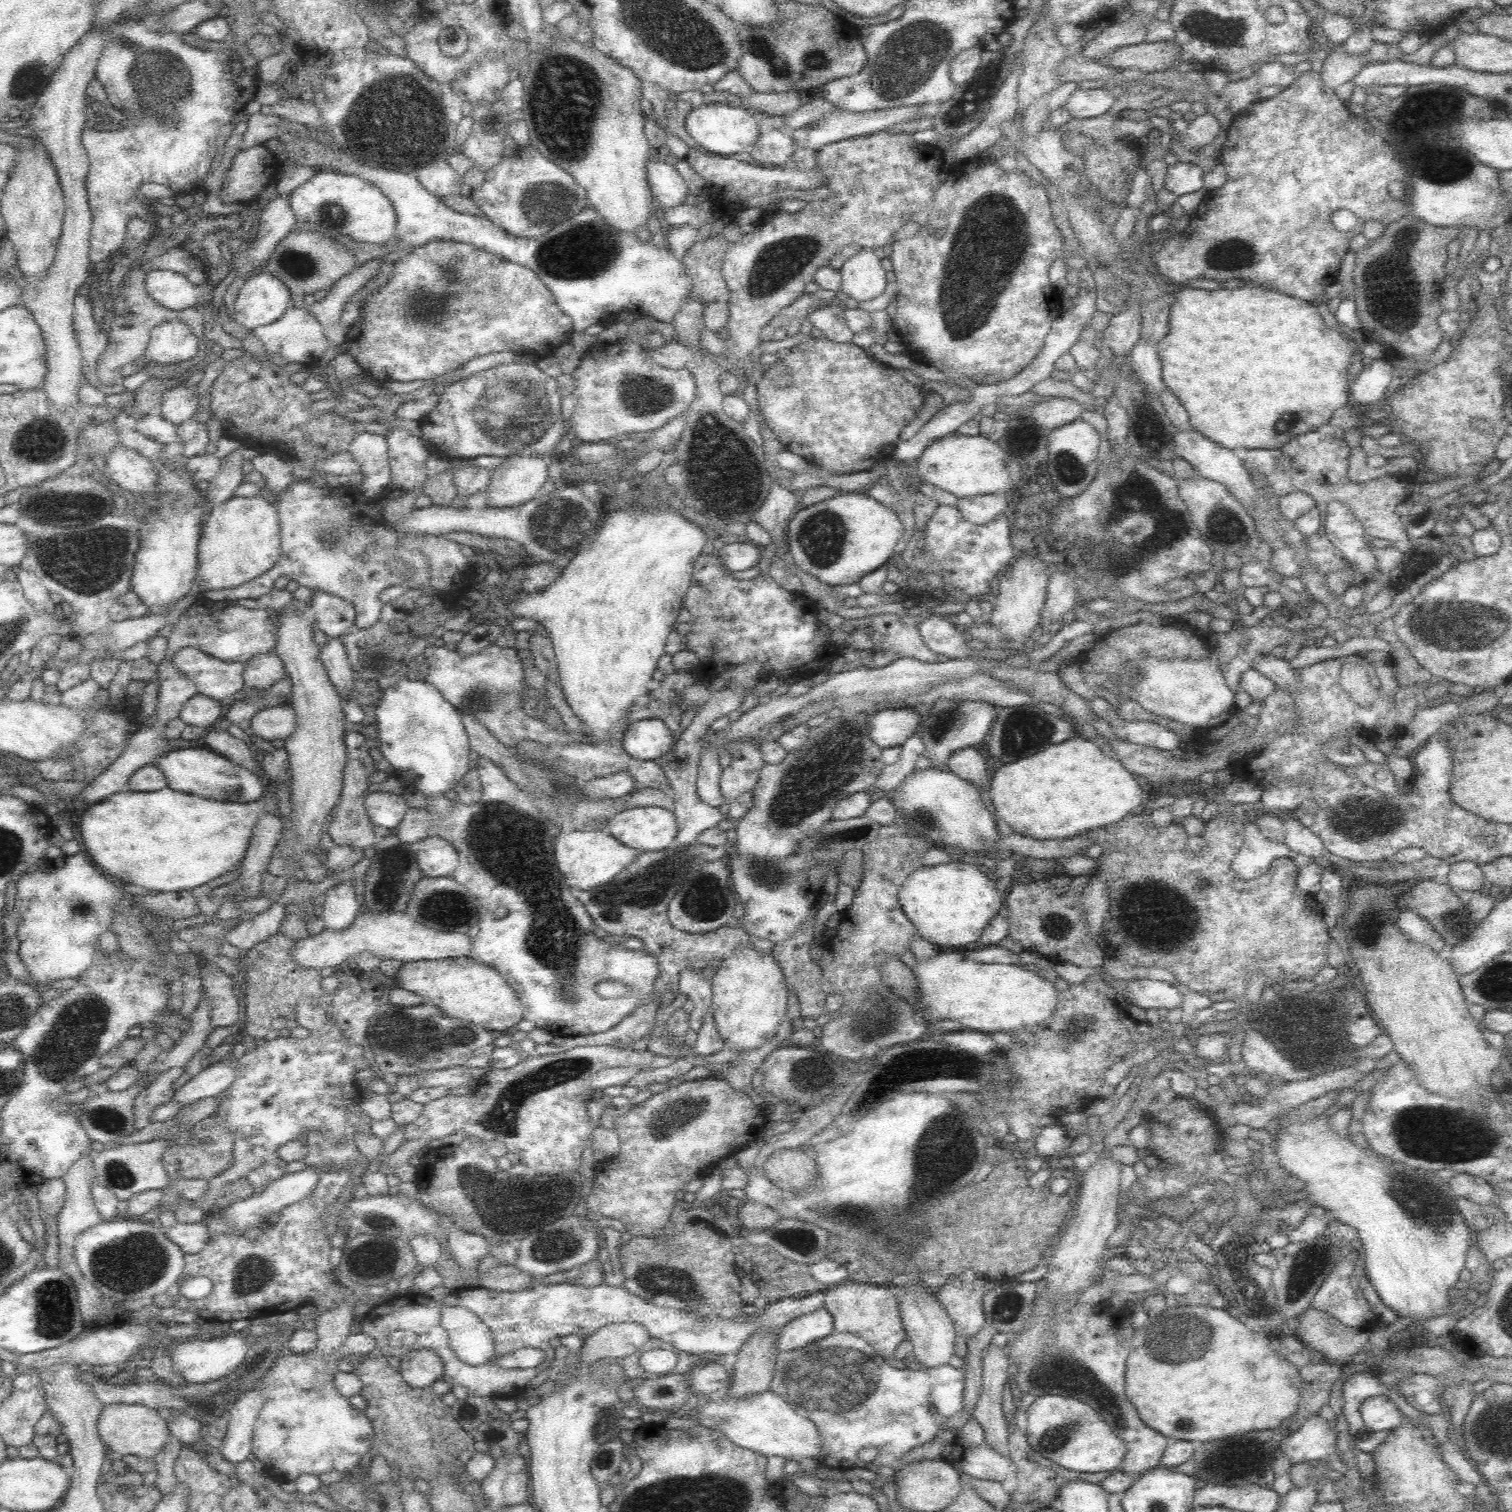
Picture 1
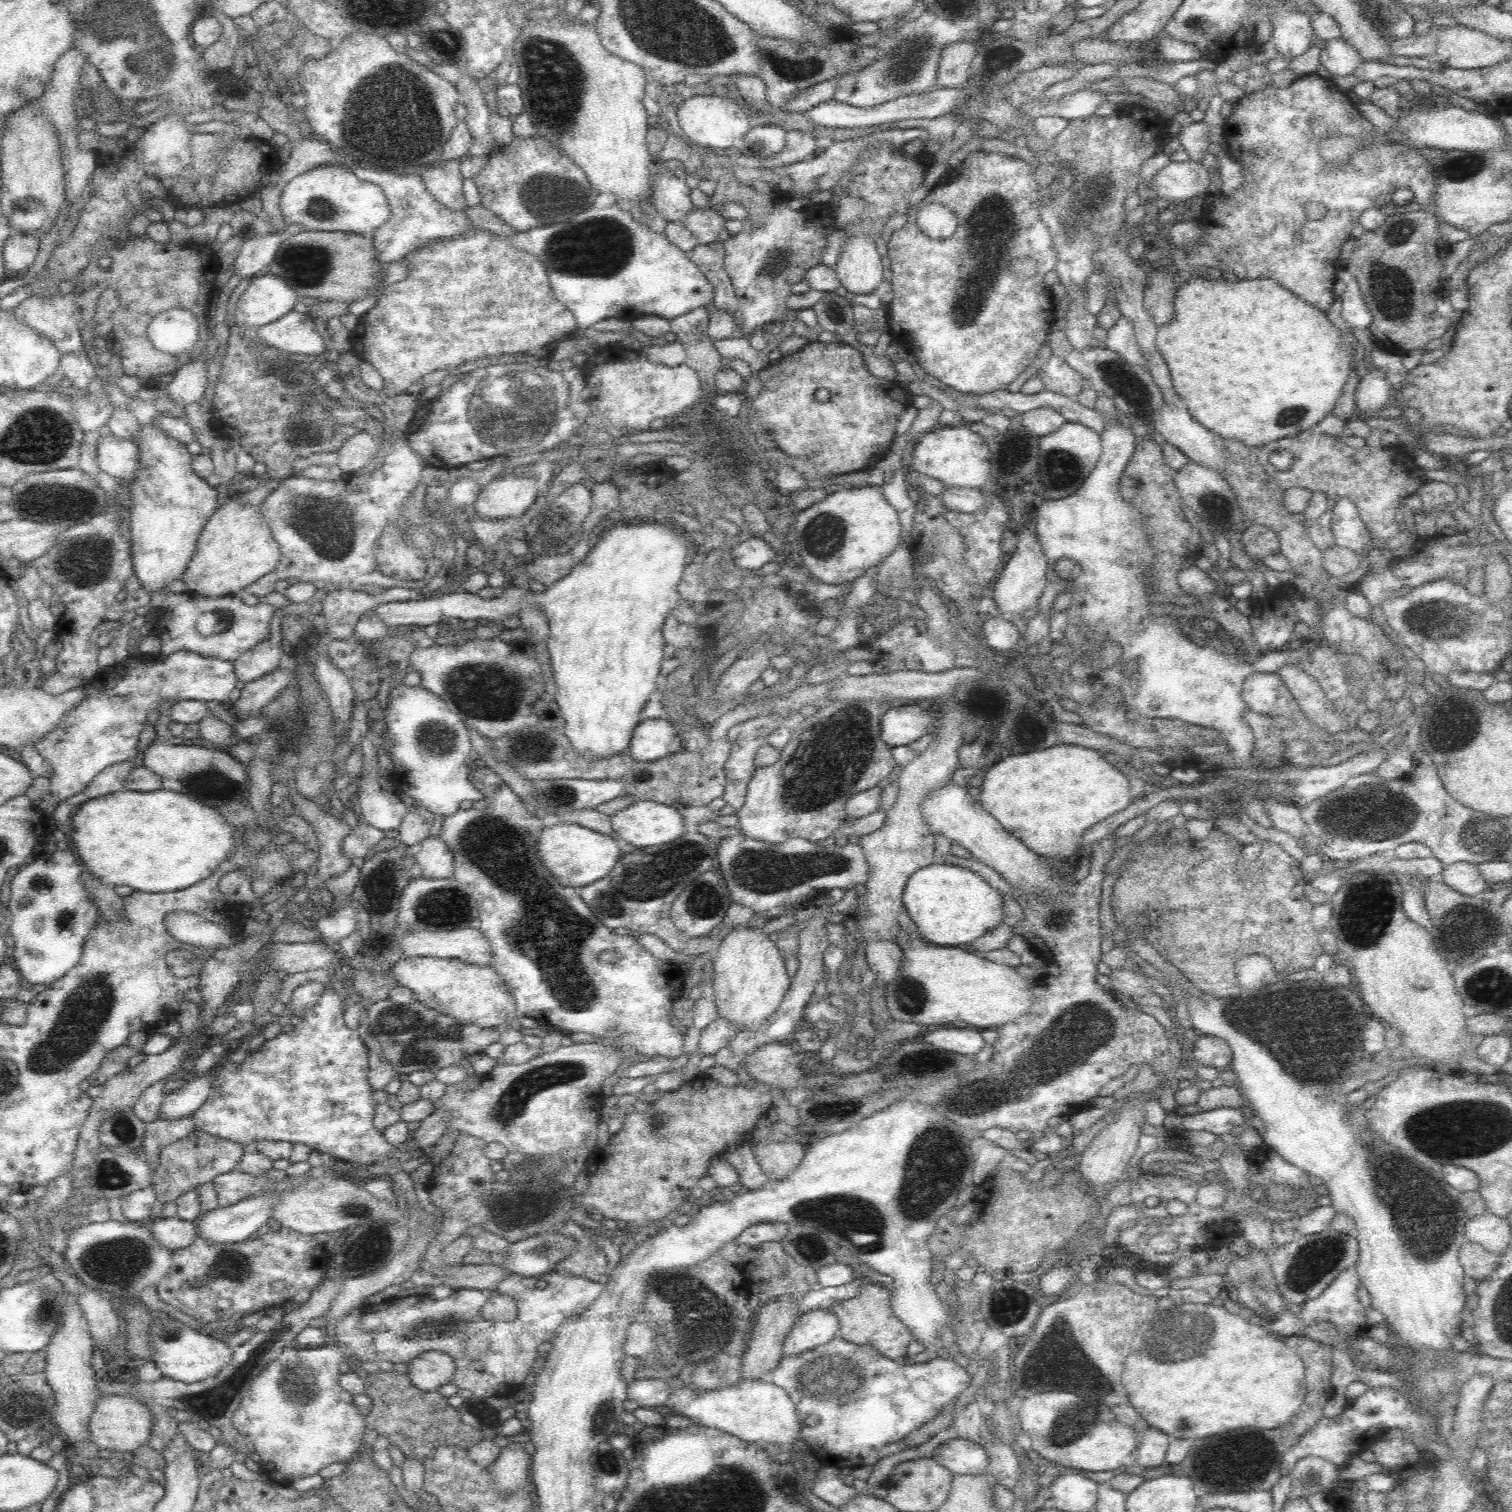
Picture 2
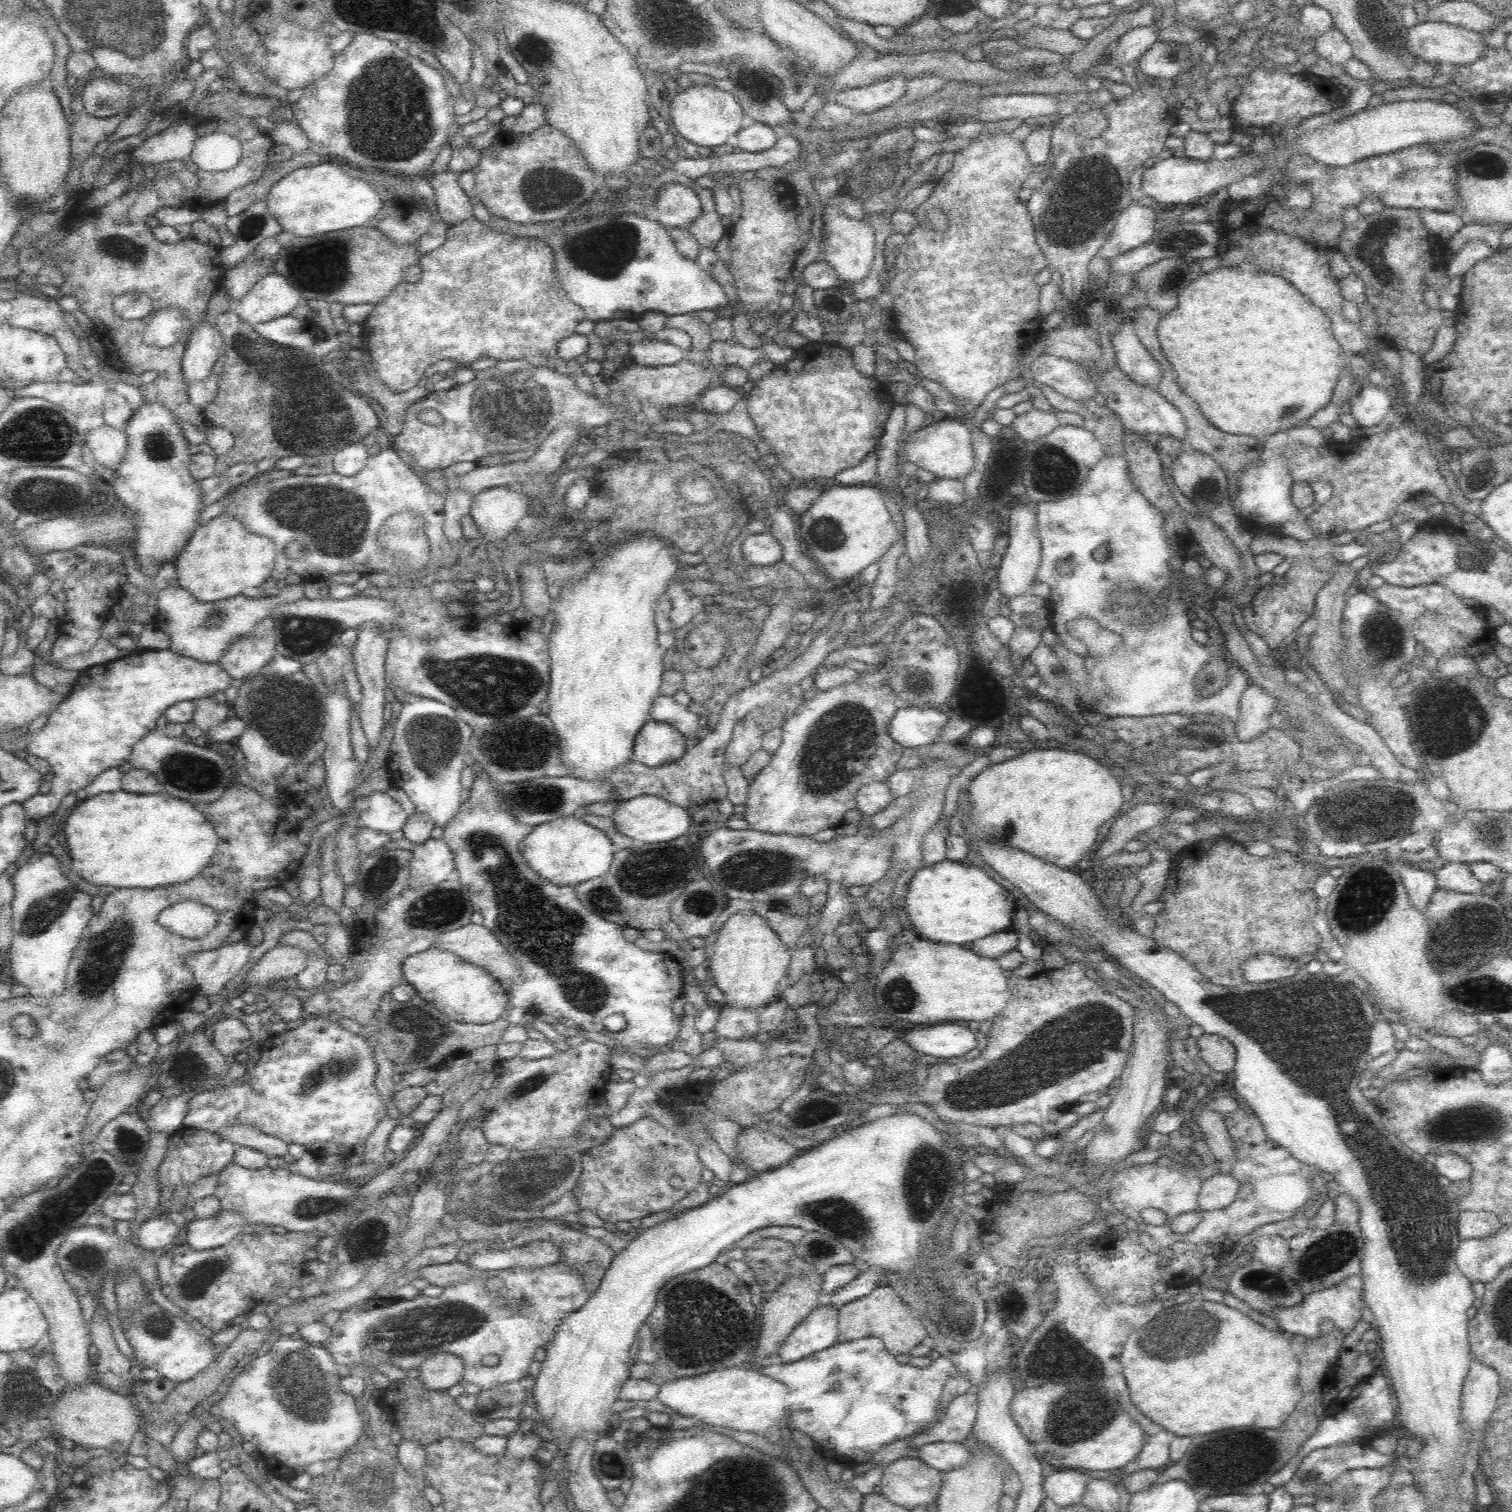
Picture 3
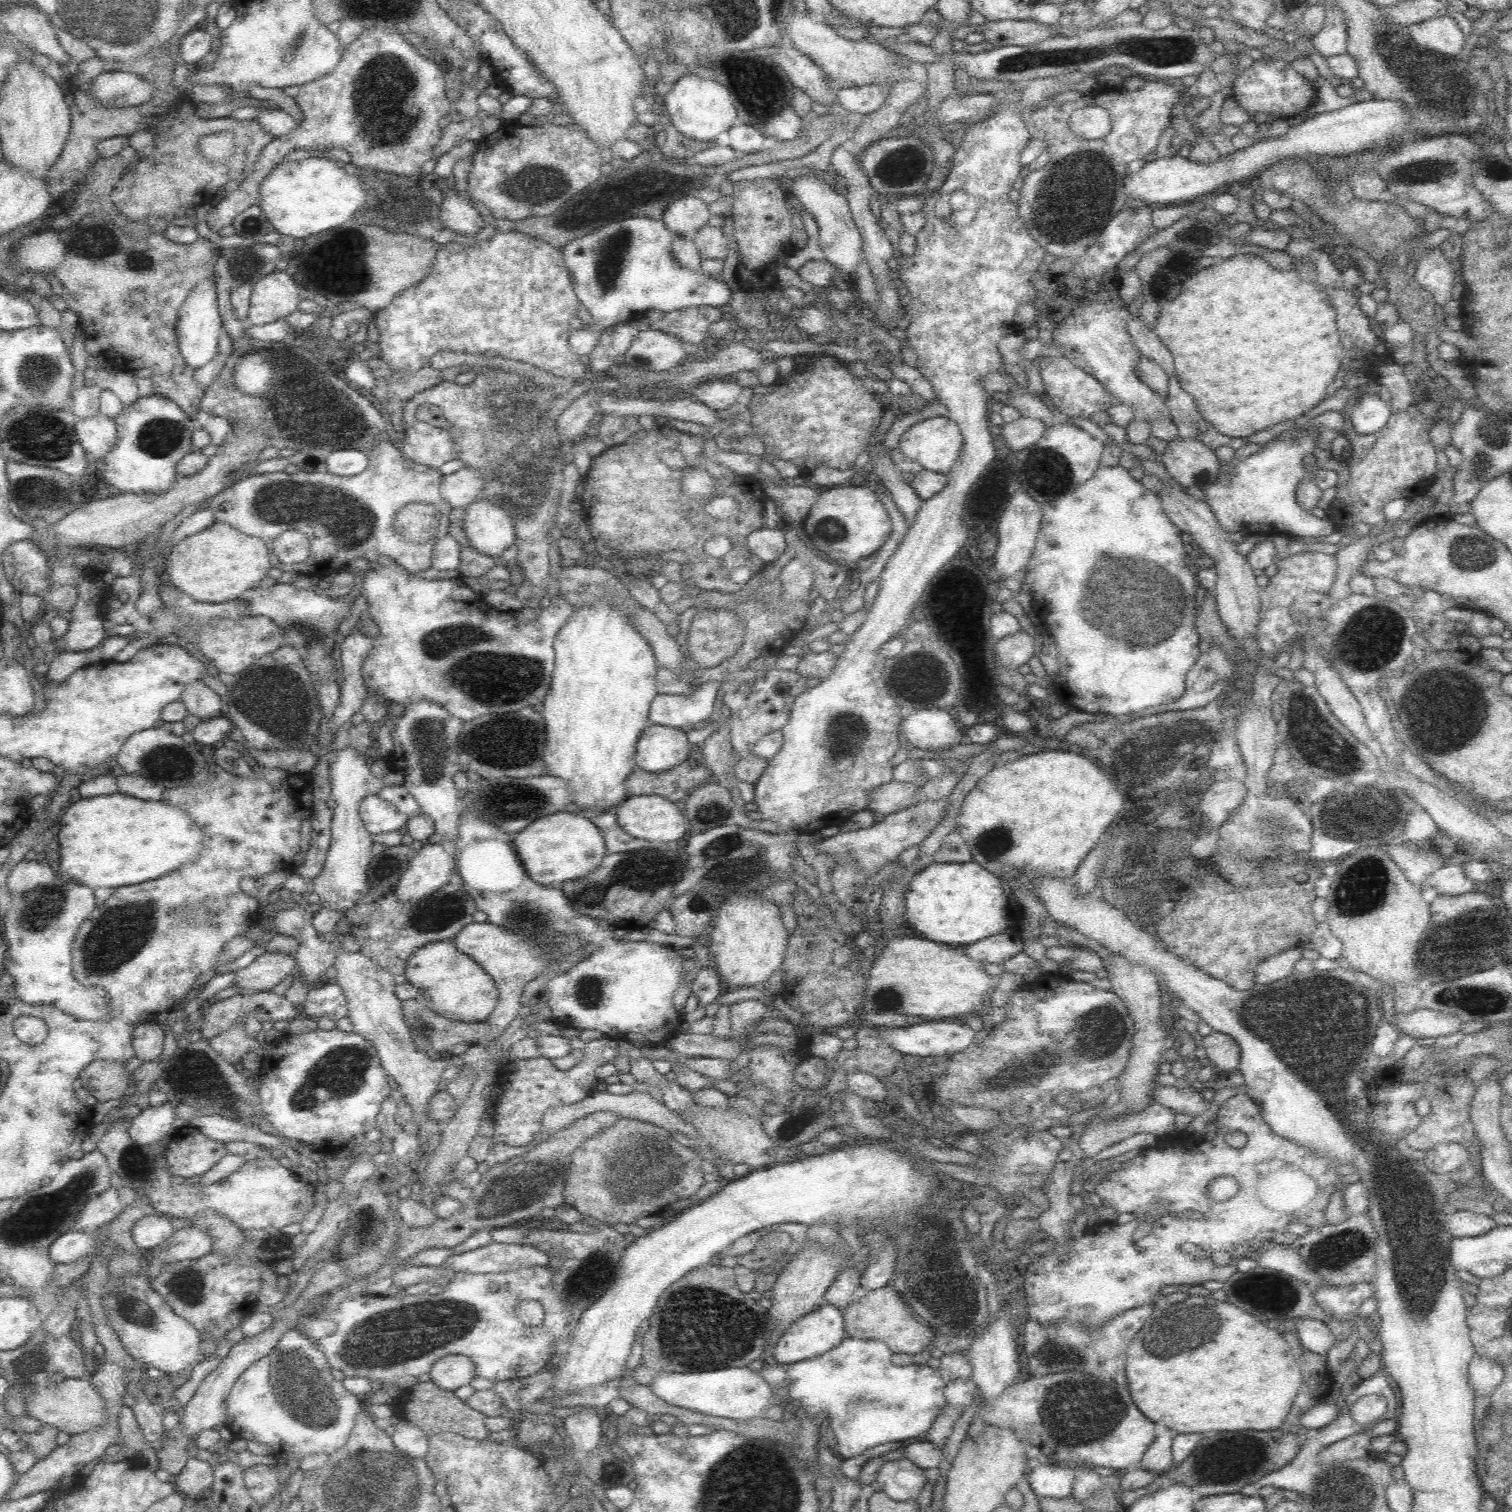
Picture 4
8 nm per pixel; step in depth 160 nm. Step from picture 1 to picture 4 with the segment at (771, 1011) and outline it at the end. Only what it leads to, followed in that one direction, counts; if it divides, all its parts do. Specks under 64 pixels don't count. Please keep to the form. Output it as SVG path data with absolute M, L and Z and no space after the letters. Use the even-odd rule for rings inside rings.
M741 891L726 899L716 911L709 953L716 961L724 989L761 987L783 964L790 936L781 917L780 907L762 898L761 892Z

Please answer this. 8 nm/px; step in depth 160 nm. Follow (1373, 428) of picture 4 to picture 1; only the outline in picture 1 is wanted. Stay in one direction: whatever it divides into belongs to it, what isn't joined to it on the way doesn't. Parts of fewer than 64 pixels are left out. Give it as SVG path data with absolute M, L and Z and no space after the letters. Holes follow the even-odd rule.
M1386 358L1372 362L1357 374L1354 383L1351 385L1354 400L1364 406L1377 406L1377 402L1390 391L1390 380L1392 380L1393 370L1390 362Z

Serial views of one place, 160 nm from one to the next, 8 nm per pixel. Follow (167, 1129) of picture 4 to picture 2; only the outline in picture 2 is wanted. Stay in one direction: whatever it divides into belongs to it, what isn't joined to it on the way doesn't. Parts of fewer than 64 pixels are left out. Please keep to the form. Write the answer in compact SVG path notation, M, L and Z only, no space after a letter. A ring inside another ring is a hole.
M213 1074L200 1078L190 1075L188 1084L174 1089L164 1097L158 1116L170 1120L194 1114L212 1092L212 1087Z

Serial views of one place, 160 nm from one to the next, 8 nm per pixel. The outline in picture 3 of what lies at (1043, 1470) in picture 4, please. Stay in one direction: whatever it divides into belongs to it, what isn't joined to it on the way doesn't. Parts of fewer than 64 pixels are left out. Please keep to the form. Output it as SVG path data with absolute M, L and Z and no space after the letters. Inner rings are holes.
M1056 1470L1044 1477L1045 1496L1052 1498L1058 1506L1066 1507L1080 1503L1087 1486L1086 1474L1076 1470Z

